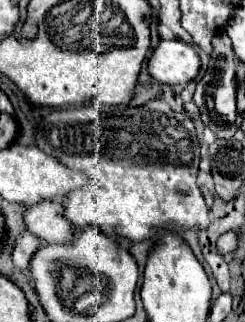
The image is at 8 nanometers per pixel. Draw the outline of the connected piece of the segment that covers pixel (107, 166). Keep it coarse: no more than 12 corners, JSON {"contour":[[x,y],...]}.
{"contour":[[160,99],[52,111],[74,229],[210,225],[194,123]]}

